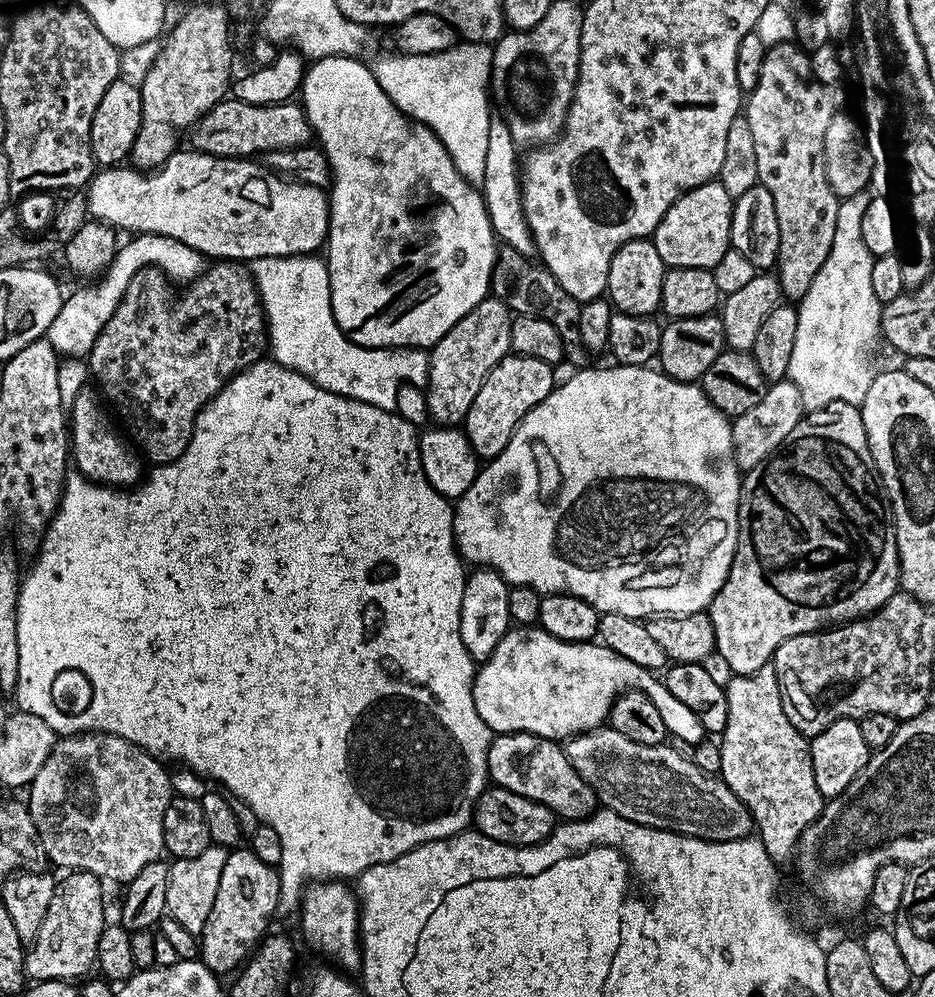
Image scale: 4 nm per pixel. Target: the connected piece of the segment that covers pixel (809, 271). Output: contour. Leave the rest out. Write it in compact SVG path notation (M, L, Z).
M795 43L771 45L764 53L764 62L762 74L758 80L758 86L754 86L752 92L747 93L746 103L742 108L742 115L750 122L750 131L754 134L754 151L758 157L758 181L763 184L766 190L770 190L770 198L774 198L774 210L778 213L778 234L780 235L780 249L776 259L775 275L780 277L780 291L789 301L799 302L810 288L811 282L819 268L825 262L827 255L830 254L830 248L834 241L835 222L838 219L838 208L841 204L841 197L834 194L830 182L826 178L826 129L830 127L830 118L834 111L833 93L824 87L824 83L816 76L815 69L812 68L812 57L803 47Z

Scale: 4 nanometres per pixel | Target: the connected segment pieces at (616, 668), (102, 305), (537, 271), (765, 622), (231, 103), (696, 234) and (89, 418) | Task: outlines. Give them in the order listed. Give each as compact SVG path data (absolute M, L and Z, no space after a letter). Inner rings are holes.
M539 626L509 627L502 642L498 642L494 654L490 654L490 658L477 667L476 677L472 680L474 706L478 706L478 714L493 733L529 732L557 742L567 741L582 732L590 731L591 728L601 727L607 721L608 712L612 709L612 703L616 701L617 696L629 690L644 692L646 698L650 698L650 702L658 706L658 714L666 718L690 717L690 709L684 703L678 702L678 698L674 698L670 690L666 690L659 675L642 666L634 666L630 658L614 654L599 642L571 644L554 638Z
M162 234L133 235L128 241L121 243L116 250L116 257L110 266L89 288L80 288L73 296L65 295L60 305L58 318L48 327L46 338L56 347L57 353L65 357L84 358L91 352L100 331L106 326L122 298L126 294L126 286L138 270L149 266L158 266L169 281L187 282L195 280L206 267L205 257L198 250L186 246L186 242L178 242L174 238L166 238Z
M507 246L501 247L496 253L496 265L492 271L491 295L498 297L507 304L518 316L533 316L542 318L558 330L558 338L564 343L564 359L572 366L584 366L589 363L589 353L582 348L582 333L578 331L578 314L581 301L575 300L560 283L550 274L543 263L537 262L531 256L523 256Z
M842 401L830 402L822 409L818 409L816 412L807 413L806 418L801 419L798 426L794 426L794 430L790 430L790 434L787 438L780 443L780 447L768 457L764 463L747 469L743 473L742 483L740 485L740 505L738 506L738 518L740 519L740 533L738 534L738 542L736 543L736 553L734 554L734 562L730 566L728 571L728 580L718 590L718 594L714 594L714 598L709 602L706 609L710 622L714 626L714 638L716 639L716 652L722 654L722 658L726 658L726 663L730 665L730 670L737 676L752 676L758 670L769 667L770 661L775 657L776 648L782 646L782 642L786 642L786 638L794 638L795 636L801 636L807 632L819 632L827 629L829 626L839 626L845 622L851 622L857 618L863 618L871 613L877 612L880 607L887 602L887 600L893 596L894 593L900 588L900 559L896 553L896 529L894 527L894 521L890 515L889 505L886 503L885 493L882 491L882 485L880 483L880 473L876 470L876 463L872 457L872 451L868 445L868 439L866 438L866 426L862 422L862 414L859 407L847 404Z
M225 98L192 125L190 135L191 147L197 152L211 156L252 158L283 148L303 148L313 139L314 133L299 103L252 105L235 98Z
M719 179L706 182L697 188L684 192L672 203L670 210L662 214L662 222L652 232L652 245L658 250L658 258L668 268L716 268L722 262L722 254L732 248L732 206L734 198L726 194L726 186L722 186Z
M88 386L81 388L79 394L72 400L70 405L70 456L74 461L75 471L97 484L135 486L142 480L141 457L137 449L123 435L120 437L112 429L112 424L108 421L103 407L105 408L105 405L101 397Z

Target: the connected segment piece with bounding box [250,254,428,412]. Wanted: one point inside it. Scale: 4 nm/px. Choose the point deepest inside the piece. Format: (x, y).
(302, 334)

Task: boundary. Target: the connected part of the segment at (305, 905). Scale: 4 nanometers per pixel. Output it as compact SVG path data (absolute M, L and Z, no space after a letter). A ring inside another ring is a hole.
M336 878L312 882L302 893L298 917L304 927L304 936L337 969L359 969L362 964L360 947L360 901L357 893L347 888L347 883ZM336 963L336 964L335 964Z

